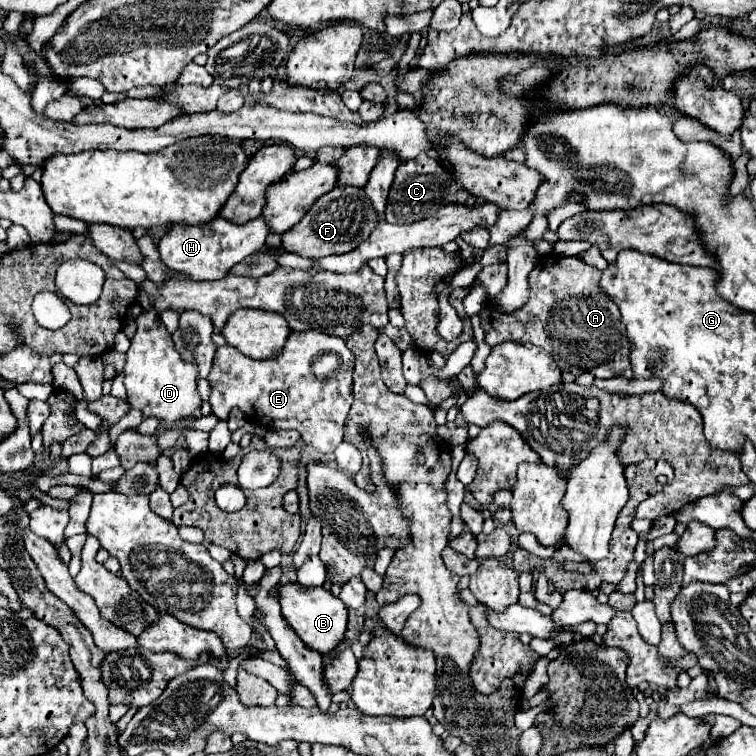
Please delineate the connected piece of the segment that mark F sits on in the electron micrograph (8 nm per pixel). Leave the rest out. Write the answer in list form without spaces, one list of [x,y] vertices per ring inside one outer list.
[[[352,185],[334,187],[326,195],[318,197],[318,201],[314,201],[310,211],[300,219],[300,223],[296,223],[290,231],[282,233],[282,245],[286,251],[310,259],[340,255],[358,247],[362,239],[368,239],[376,223],[378,223],[378,215],[372,209],[372,203],[366,197],[364,189]]]

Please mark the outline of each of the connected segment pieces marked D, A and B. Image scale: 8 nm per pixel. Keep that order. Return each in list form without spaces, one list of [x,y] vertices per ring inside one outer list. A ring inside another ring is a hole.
[[[154,311],[142,313],[138,319],[138,329],[132,345],[126,353],[124,365],[124,385],[128,393],[128,405],[142,411],[142,419],[158,419],[162,425],[176,425],[186,417],[192,417],[200,409],[200,395],[196,389],[198,369],[192,363],[180,359],[174,349],[172,337],[162,323],[158,323]]]
[[[540,257],[528,279],[530,299],[526,307],[506,315],[504,311],[498,311],[498,307],[494,307],[494,295],[498,295],[507,283],[507,268],[506,263],[484,267],[474,283],[466,287],[470,291],[472,287],[482,285],[488,291],[488,301],[484,309],[480,309],[480,325],[486,333],[484,341],[490,347],[504,341],[532,343],[554,355],[554,361],[562,369],[562,373],[578,375],[588,371],[600,379],[610,379],[626,373],[626,379],[632,379],[628,357],[630,343],[620,321],[620,311],[598,287],[602,271],[576,257]]]
[[[298,583],[280,587],[280,595],[282,595],[280,599],[282,617],[286,619],[286,625],[294,629],[298,639],[302,639],[302,643],[320,653],[330,653],[342,643],[348,625],[348,609],[338,597],[334,597],[330,591],[322,587],[304,589]]]

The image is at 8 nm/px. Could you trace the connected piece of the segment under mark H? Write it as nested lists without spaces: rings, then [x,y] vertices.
[[[222,217],[212,219],[202,227],[178,227],[174,225],[158,243],[160,259],[176,271],[188,273],[194,281],[222,279],[236,263],[264,247],[268,235],[268,225],[264,217],[248,221],[246,225],[234,225]]]

